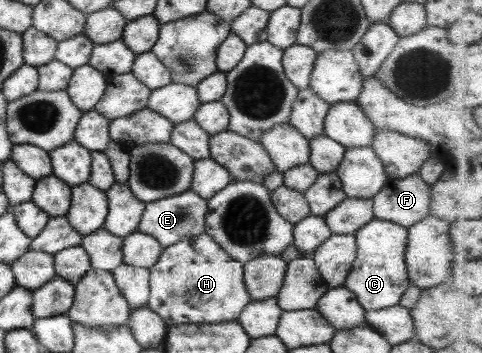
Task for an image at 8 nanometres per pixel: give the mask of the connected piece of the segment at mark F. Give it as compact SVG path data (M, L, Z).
M417 173L402 180L388 178L385 186L371 199L373 218L390 221L406 229L429 214L430 196L431 186L426 185Z

